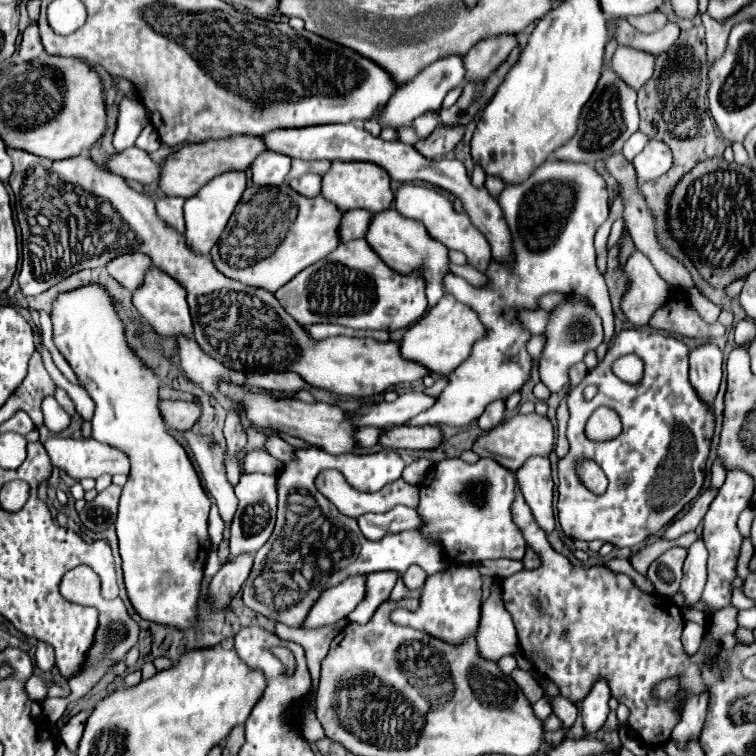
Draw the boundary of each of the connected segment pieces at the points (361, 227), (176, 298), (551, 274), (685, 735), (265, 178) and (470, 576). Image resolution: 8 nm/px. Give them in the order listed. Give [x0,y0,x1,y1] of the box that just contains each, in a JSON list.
[[342,210,374,240],[132,268,192,340],[406,158,615,426],[672,694,708,748],[252,152,290,186],[392,566,482,646]]

